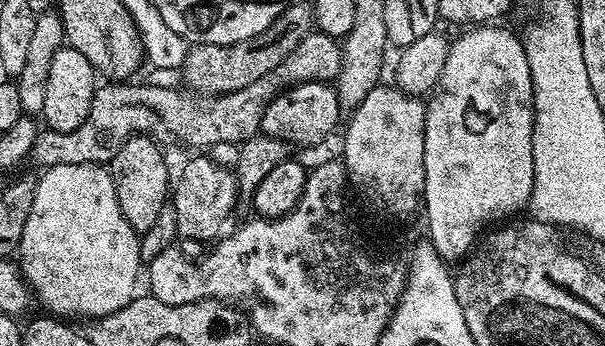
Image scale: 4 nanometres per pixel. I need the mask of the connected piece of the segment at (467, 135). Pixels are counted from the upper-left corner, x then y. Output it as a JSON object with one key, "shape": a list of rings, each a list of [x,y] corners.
{"shape":[[[475,25],[459,40],[454,40],[449,49],[449,57],[445,57],[445,67],[441,69],[439,86],[426,100],[427,116],[425,117],[425,185],[423,186],[422,210],[427,210],[427,231],[433,249],[444,261],[459,261],[476,246],[477,240],[484,234],[483,227],[490,228],[500,221],[510,220],[520,210],[526,208],[533,187],[533,121],[535,109],[531,105],[531,74],[529,61],[523,48],[524,40],[519,39],[511,31],[499,27],[503,25]]]}

